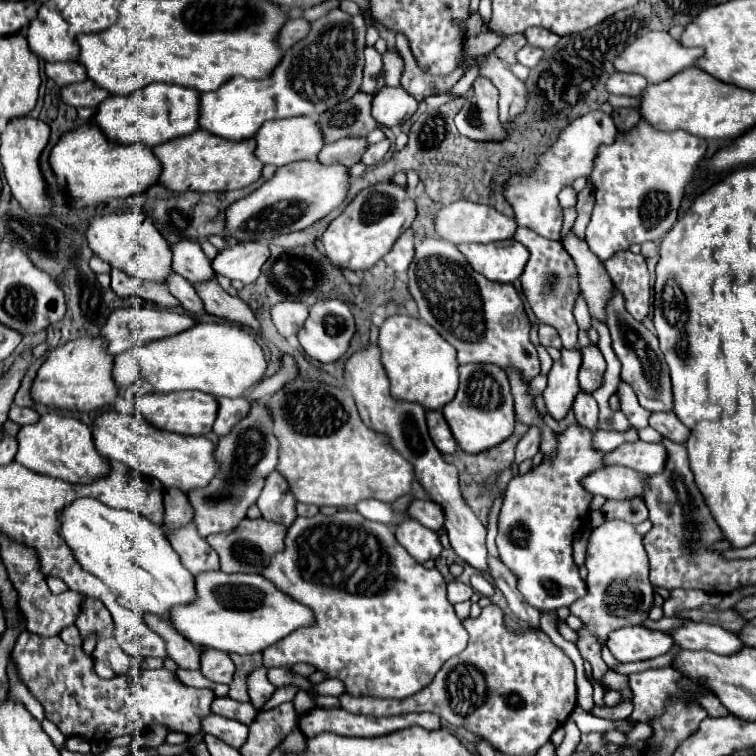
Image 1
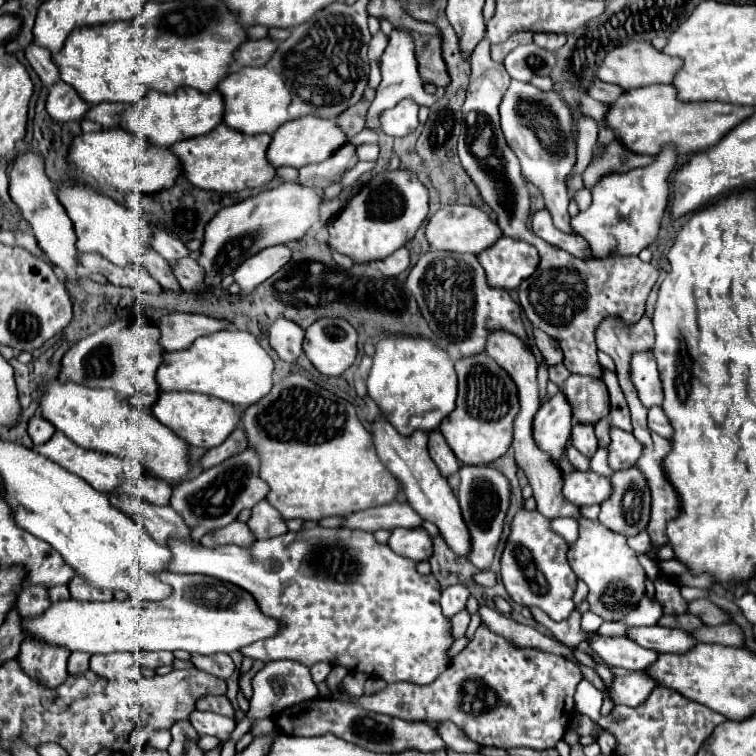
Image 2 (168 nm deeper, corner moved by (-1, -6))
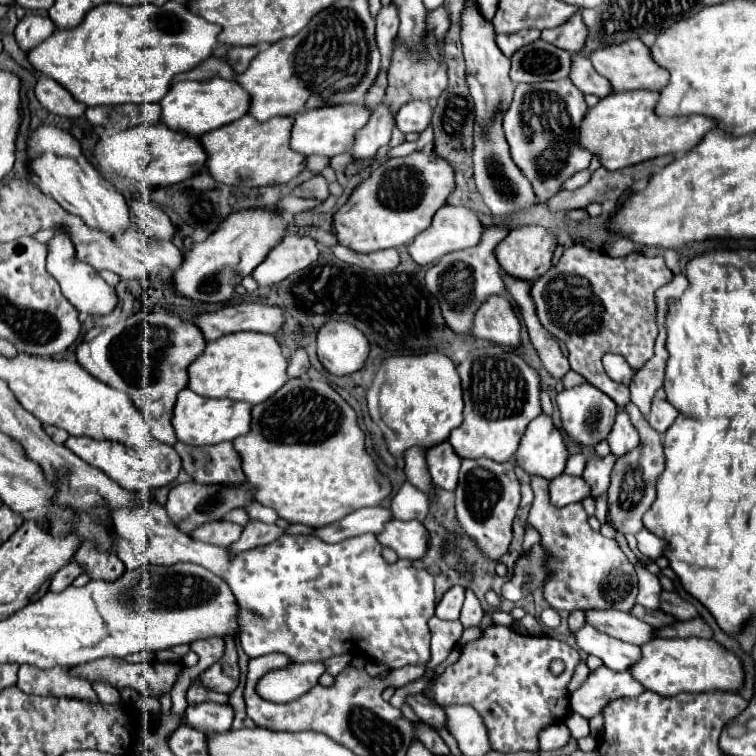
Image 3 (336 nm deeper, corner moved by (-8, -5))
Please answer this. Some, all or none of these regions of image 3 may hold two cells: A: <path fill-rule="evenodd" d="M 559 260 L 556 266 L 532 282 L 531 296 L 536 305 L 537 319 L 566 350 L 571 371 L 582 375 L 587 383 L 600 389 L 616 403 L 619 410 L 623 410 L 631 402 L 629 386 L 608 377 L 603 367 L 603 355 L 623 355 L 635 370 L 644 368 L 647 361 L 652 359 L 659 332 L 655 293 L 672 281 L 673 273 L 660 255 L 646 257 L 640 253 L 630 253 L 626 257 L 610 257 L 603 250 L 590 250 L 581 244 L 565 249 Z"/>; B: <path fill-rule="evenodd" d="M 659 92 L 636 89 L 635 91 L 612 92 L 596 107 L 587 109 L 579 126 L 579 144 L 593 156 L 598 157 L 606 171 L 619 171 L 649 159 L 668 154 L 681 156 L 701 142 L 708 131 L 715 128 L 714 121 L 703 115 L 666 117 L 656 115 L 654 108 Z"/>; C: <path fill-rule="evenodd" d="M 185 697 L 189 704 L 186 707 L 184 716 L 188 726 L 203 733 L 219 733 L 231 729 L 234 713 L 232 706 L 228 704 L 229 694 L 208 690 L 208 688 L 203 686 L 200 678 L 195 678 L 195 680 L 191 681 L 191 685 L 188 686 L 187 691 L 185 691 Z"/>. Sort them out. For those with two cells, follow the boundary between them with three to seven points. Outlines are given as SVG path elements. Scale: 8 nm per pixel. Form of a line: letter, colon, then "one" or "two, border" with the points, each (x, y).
A: one
B: one
C: two, border (189, 704), (203, 701), (227, 704)

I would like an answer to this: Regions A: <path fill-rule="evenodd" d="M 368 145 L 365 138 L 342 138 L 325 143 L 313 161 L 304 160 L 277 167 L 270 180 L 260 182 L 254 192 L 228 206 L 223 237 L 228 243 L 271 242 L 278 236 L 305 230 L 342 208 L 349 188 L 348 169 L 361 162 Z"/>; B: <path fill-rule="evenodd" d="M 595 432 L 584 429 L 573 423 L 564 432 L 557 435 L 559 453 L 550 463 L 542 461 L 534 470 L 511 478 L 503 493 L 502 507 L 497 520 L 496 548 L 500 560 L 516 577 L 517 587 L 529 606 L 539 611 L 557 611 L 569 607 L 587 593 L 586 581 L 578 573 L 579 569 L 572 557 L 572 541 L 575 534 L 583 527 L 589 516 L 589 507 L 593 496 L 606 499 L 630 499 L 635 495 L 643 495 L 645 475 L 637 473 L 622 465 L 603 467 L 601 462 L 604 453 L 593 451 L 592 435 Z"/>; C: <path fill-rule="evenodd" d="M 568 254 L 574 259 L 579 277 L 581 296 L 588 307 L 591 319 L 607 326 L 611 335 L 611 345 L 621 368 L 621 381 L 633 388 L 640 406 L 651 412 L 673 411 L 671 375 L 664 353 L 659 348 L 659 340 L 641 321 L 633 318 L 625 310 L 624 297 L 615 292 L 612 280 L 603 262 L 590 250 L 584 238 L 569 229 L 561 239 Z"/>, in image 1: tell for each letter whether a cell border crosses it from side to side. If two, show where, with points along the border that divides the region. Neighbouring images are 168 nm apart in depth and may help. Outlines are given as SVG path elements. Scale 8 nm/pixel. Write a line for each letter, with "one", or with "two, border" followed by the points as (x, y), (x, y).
A: two, border (317, 158), (324, 164), (341, 164), (348, 168)
B: two, border (602, 466), (600, 469), (586, 474), (579, 481), (593, 495)
C: two, border (614, 291), (610, 302), (606, 306), (605, 324)

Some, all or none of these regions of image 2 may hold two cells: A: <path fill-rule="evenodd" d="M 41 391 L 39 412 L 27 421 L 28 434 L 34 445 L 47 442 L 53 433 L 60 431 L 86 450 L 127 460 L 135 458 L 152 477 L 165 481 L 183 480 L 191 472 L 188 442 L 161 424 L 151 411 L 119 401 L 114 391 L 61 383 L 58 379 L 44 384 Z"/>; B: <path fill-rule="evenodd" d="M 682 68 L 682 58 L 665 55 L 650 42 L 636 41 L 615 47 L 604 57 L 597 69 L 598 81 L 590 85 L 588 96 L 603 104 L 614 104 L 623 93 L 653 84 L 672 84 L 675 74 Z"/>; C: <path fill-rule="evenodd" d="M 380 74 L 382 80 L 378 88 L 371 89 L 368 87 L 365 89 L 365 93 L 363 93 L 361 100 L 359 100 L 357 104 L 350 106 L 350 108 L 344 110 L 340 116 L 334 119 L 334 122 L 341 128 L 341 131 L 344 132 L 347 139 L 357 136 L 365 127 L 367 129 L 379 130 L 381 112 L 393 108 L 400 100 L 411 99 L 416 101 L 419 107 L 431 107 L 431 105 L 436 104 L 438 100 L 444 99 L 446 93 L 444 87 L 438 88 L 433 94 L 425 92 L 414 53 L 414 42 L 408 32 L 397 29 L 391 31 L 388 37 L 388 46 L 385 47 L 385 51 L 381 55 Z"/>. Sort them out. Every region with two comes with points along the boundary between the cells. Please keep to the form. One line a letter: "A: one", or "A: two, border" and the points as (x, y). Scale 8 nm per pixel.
A: two, border (39, 412), (48, 421), (56, 430)
B: two, border (598, 80), (601, 79), (618, 84), (625, 90)
C: two, border (376, 89), (365, 117), (366, 126)

